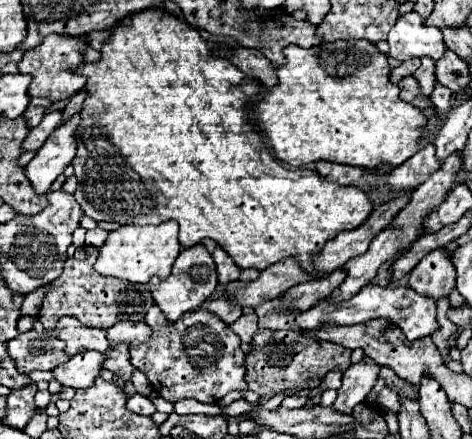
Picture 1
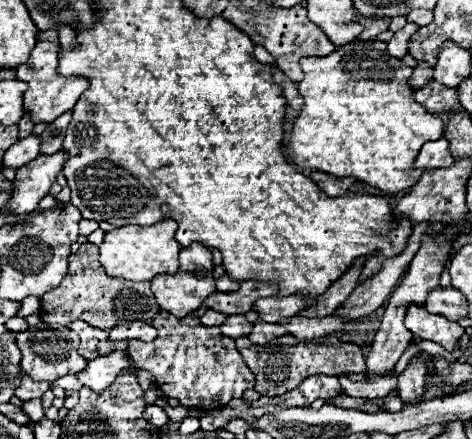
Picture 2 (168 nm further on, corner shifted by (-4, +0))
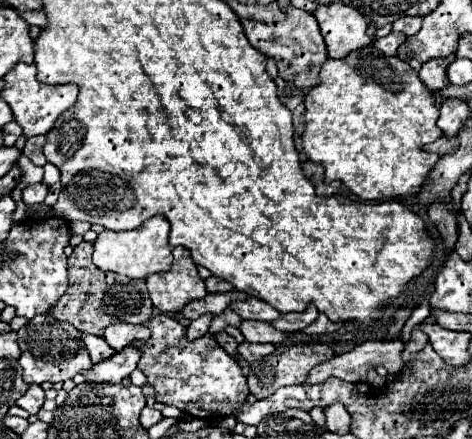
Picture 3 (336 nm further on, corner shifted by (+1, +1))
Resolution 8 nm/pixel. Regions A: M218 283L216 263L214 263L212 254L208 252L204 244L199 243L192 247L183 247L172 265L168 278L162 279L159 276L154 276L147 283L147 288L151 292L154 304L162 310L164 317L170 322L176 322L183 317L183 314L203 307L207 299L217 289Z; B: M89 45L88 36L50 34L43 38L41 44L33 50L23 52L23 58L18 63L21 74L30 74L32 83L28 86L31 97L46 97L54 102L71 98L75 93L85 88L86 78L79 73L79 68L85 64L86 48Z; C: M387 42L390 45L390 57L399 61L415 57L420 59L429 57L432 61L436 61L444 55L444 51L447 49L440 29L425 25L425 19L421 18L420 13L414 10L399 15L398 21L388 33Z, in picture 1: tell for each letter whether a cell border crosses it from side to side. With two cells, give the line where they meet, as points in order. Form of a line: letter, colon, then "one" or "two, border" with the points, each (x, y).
A: one
B: one
C: one

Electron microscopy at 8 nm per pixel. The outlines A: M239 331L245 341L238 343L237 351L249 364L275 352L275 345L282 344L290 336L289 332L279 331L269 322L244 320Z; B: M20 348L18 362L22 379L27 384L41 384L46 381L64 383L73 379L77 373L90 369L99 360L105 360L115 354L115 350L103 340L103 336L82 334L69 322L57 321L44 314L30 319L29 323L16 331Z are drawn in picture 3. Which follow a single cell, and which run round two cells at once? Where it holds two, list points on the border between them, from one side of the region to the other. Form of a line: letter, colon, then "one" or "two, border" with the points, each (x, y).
A: two, border (245, 340), (260, 342), (275, 344)
B: two, border (82, 334), (82, 343), (88, 356), (94, 363)

